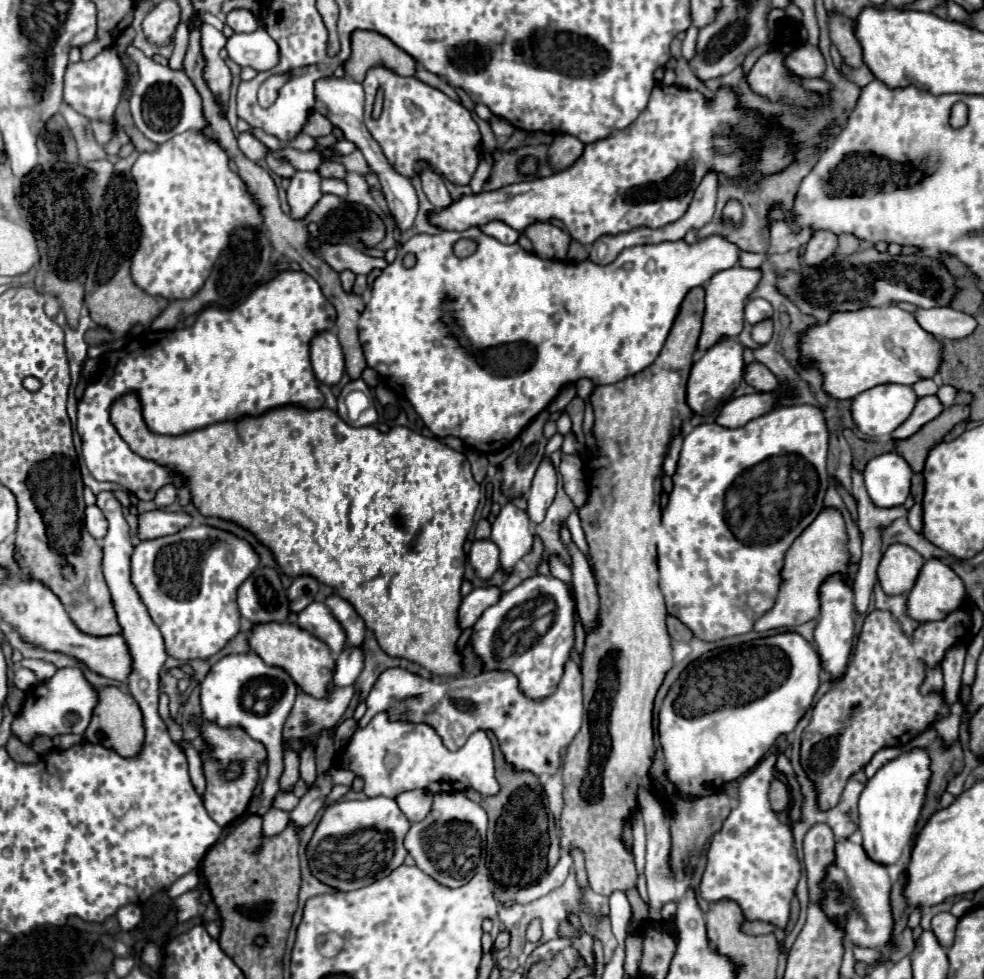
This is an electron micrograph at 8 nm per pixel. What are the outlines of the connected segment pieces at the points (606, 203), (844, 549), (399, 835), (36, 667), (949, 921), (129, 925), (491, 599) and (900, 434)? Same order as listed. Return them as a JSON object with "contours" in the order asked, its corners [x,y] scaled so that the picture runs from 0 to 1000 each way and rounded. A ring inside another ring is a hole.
{"contours":[[[[669,85],[663,91],[659,109],[638,132],[630,132],[630,136],[622,136],[622,140],[616,140],[614,144],[596,148],[593,156],[577,173],[565,175],[559,181],[520,187],[504,195],[470,199],[465,205],[459,205],[455,213],[435,218],[435,226],[449,236],[472,236],[476,232],[490,232],[496,226],[512,226],[520,234],[533,236],[543,226],[559,226],[563,222],[575,230],[581,244],[593,250],[604,248],[612,240],[628,240],[630,236],[634,238],[646,232],[669,234],[691,224],[697,218],[709,187],[722,173],[740,177],[744,181],[756,177],[754,156],[750,152],[752,148],[760,148],[762,152],[764,150],[774,152],[772,166],[768,171],[768,175],[772,175],[772,181],[795,175],[805,162],[803,152],[795,150],[795,148],[803,148],[799,142],[799,134],[789,132],[783,138],[778,138],[776,128],[778,126],[770,120],[768,113],[752,111],[748,97],[740,91],[732,91],[728,95],[728,101],[720,107],[709,93],[699,93],[689,87]]],[[[837,518],[801,561],[789,618],[768,634],[766,645],[815,638],[819,634],[829,632],[833,628],[833,598],[846,585],[854,585],[856,589],[860,589],[862,577],[864,577],[864,563],[862,563],[860,532],[850,518]]],[[[378,814],[378,816],[360,816],[360,818],[341,818],[331,824],[313,865],[311,875],[315,892],[343,908],[358,910],[372,906],[411,882],[415,871],[407,871],[411,853],[415,851],[417,841],[411,830],[404,826],[400,816]]],[[[24,673],[22,675],[22,681],[33,683],[41,696],[49,696],[57,687],[57,681],[55,679],[45,677],[45,675],[37,675],[37,673]]],[[[953,933],[947,939],[947,953],[951,955],[953,963],[959,969],[963,969],[967,965],[970,953],[972,953],[972,945],[974,945],[974,939],[967,933]]],[[[126,924],[126,926],[120,928],[118,937],[120,937],[120,943],[122,943],[124,951],[132,951],[132,949],[136,949],[142,943],[144,931],[142,931],[140,924]]],[[[504,598],[484,600],[478,608],[472,610],[472,614],[467,618],[467,640],[470,642],[480,640],[496,620],[506,616],[508,608],[510,608],[510,604]]],[[[941,403],[941,406],[935,406],[927,424],[923,426],[923,430],[919,430],[919,434],[915,434],[907,446],[909,448],[921,448],[925,444],[929,444],[937,434],[941,434],[943,430],[951,428],[955,422],[959,420],[959,414],[955,414],[955,408],[951,403]]]]}

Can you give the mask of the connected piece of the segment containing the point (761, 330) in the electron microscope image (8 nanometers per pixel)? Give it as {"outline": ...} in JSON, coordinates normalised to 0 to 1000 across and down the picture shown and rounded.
{"outline":[[[776,326],[776,328],[772,328],[772,330],[766,332],[766,336],[764,336],[764,346],[766,346],[768,350],[776,352],[776,350],[783,348],[783,344],[785,344],[785,326]]]}

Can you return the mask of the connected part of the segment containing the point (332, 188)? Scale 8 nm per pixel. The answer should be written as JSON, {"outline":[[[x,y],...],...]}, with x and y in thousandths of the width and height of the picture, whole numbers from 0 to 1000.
{"outline":[[[327,183],[327,197],[337,197],[348,205],[352,205],[354,193],[352,193],[352,187],[346,183]]]}

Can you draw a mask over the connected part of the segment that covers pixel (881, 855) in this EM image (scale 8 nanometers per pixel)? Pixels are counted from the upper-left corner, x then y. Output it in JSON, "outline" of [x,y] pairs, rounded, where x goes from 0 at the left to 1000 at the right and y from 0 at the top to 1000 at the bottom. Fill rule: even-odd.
{"outline":[[[927,765],[915,773],[902,777],[880,800],[872,820],[872,845],[876,849],[876,865],[880,873],[894,884],[909,884],[915,879],[919,865],[923,863],[931,839],[935,835],[941,804],[945,796],[945,777],[939,765]]]}

